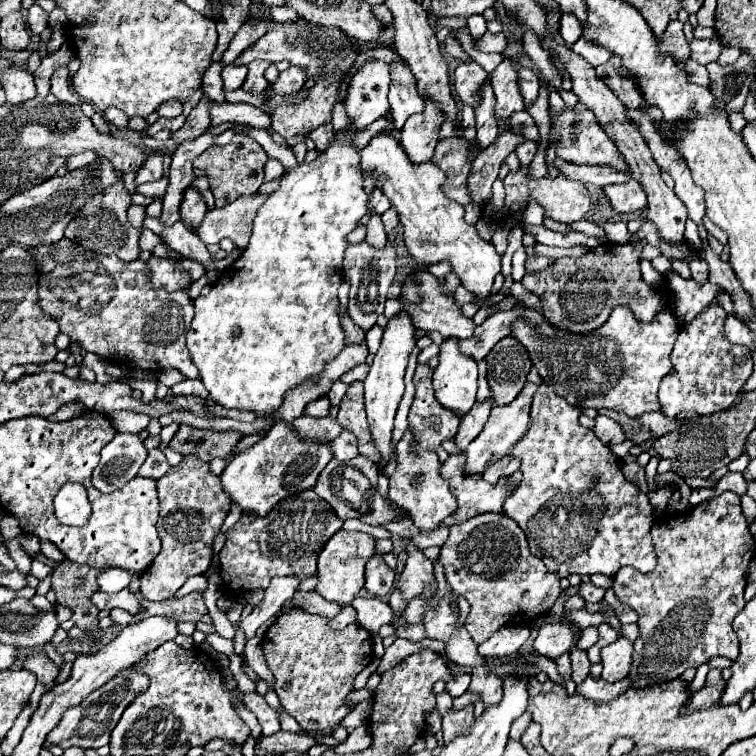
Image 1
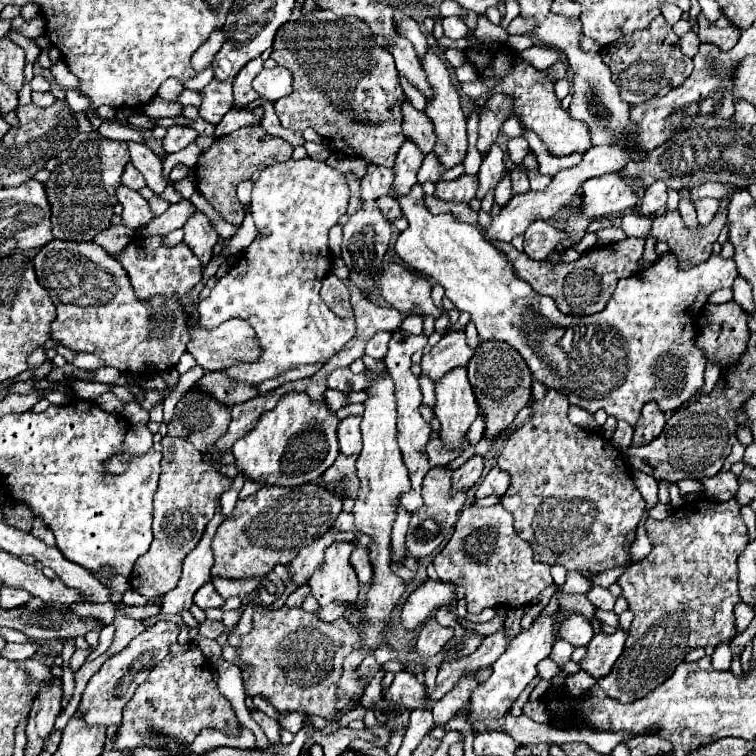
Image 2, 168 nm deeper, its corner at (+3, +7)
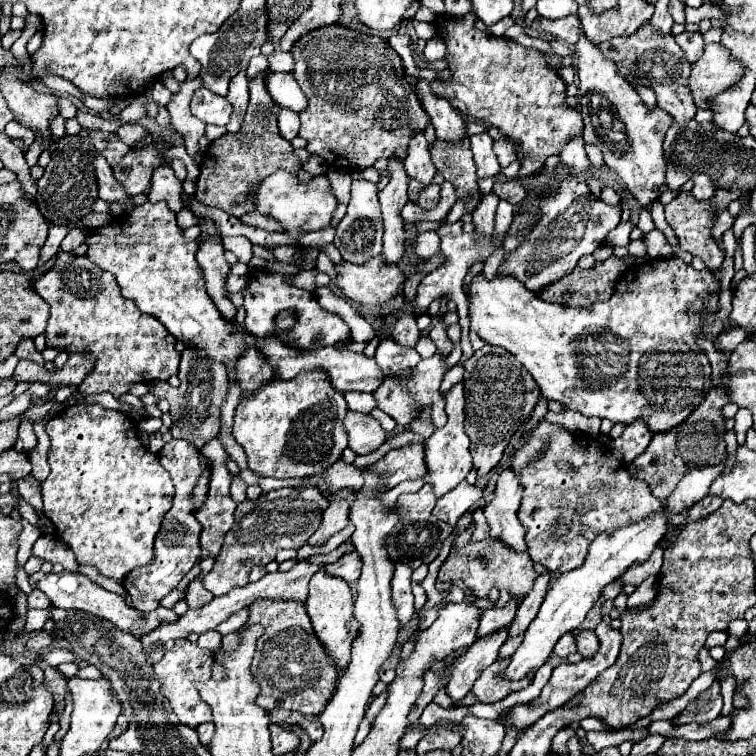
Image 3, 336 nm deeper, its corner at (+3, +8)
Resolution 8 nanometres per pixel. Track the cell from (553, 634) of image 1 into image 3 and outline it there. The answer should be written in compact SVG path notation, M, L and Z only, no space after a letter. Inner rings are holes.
M578 631L576 641L578 641L578 651L580 651L580 655L584 659L590 659L590 657L594 657L598 653L600 641L592 631Z

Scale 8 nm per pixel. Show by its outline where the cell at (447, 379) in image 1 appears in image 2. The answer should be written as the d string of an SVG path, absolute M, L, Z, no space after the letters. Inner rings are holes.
M452 368L436 382L434 414L442 424L442 440L448 446L460 444L478 414L478 402L466 368Z

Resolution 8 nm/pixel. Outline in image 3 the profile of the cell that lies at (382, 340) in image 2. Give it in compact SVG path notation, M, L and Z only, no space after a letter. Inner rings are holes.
M382 339L376 349L376 361L384 375L396 375L404 369L412 369L420 363L420 355L414 349L402 347L392 339Z

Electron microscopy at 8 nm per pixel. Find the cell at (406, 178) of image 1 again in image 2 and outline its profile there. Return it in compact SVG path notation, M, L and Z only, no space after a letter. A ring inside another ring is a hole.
M414 184L410 194L396 198L402 206L402 216L408 220L408 228L398 236L394 246L396 254L410 268L440 282L454 306L470 312L482 340L504 340L514 346L526 360L532 376L546 388L556 388L558 392L564 392L564 396L586 396L568 398L570 404L592 414L602 408L616 420L624 420L634 426L638 424L642 406L648 400L656 400L664 410L678 410L704 384L706 360L692 344L696 318L688 316L698 314L714 290L732 286L736 278L736 264L732 258L724 260L720 254L712 254L704 264L690 270L680 270L674 254L666 252L650 268L636 272L636 276L620 279L608 306L602 312L592 316L568 316L562 314L548 296L540 296L530 288L530 284L520 282L520 278L516 278L512 272L512 264L504 264L504 254L484 240L480 228L460 222L452 212L432 214L424 204L422 184Z

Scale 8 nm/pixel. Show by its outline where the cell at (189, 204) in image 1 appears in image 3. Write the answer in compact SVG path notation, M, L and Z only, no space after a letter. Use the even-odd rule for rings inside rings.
M214 237L210 241L202 239L200 251L198 251L198 263L204 269L208 295L212 297L212 301L218 307L220 315L226 321L234 323L236 307L228 299L228 291L226 291L226 279L230 275L230 265L224 259L224 247L222 247L222 243L220 243L218 237Z

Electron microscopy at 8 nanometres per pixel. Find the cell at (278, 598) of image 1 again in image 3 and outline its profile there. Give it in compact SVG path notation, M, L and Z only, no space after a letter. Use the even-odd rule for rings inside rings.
M348 495L346 499L332 501L328 505L328 509L322 513L322 523L316 529L316 533L308 539L308 543L312 547L316 547L316 545L320 545L320 541L328 541L334 533L344 529L348 525L348 513L350 513L350 507L354 501L356 501L356 495Z

